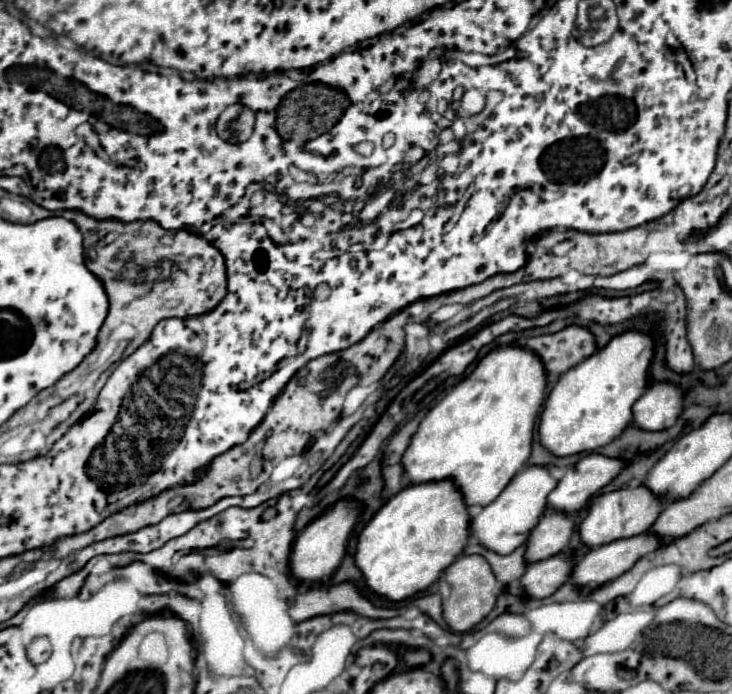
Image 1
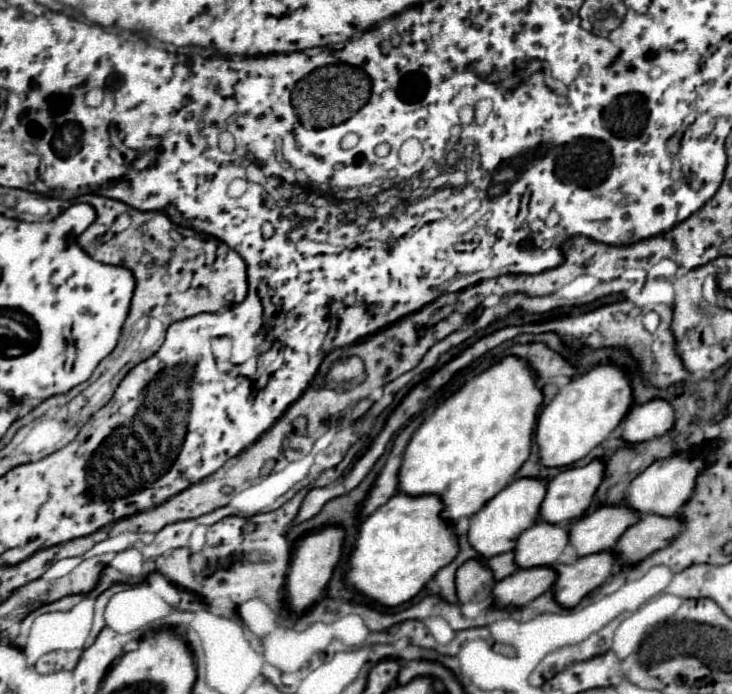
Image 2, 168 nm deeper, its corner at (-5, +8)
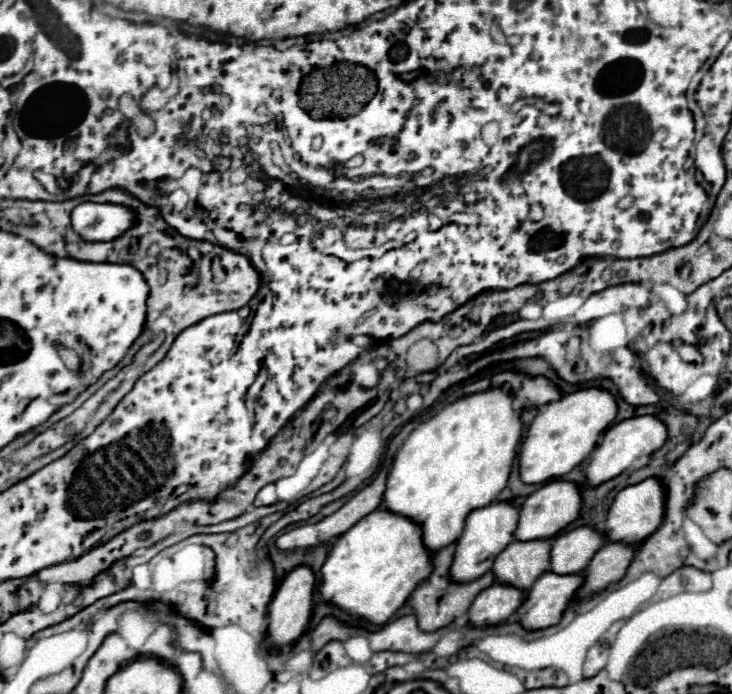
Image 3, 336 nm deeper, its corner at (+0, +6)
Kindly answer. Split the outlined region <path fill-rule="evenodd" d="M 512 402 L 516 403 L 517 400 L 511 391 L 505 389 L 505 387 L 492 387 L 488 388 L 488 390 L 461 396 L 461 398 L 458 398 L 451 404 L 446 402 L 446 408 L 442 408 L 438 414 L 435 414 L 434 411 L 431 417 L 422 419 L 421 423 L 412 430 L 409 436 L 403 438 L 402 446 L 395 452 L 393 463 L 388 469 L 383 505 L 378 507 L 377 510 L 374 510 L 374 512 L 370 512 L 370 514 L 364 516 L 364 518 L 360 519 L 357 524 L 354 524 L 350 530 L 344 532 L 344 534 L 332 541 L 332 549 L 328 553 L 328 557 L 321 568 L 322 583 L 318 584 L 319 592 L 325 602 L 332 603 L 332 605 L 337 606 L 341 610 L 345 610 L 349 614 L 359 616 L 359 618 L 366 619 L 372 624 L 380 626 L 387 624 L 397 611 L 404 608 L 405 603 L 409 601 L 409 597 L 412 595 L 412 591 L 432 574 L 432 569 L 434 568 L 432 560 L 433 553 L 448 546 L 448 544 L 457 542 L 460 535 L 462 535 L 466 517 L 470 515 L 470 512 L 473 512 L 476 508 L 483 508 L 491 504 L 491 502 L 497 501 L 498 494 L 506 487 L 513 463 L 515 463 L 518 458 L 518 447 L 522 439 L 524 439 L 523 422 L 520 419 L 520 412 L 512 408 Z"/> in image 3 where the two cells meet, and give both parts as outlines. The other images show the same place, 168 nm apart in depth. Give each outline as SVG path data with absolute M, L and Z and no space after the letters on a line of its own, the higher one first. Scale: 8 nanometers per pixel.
M505 387L488 388L461 396L451 404L446 402L446 408L438 414L434 411L431 417L422 419L409 436L403 438L401 448L395 452L388 469L382 506L421 524L423 543L430 552L435 553L457 542L470 512L497 501L498 494L506 487L513 463L518 458L518 447L524 439L520 412L512 408L512 402L517 400Z
M378 507L364 516L350 530L332 541L332 549L321 568L319 592L325 602L332 603L349 614L359 616L375 625L384 625L409 601L412 591L432 574L433 552L424 546L422 525L412 518Z

